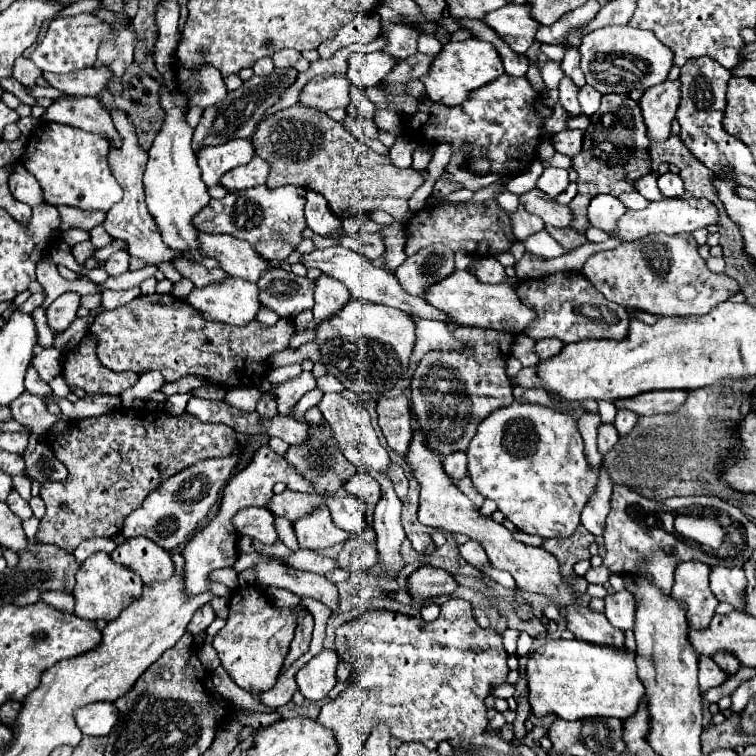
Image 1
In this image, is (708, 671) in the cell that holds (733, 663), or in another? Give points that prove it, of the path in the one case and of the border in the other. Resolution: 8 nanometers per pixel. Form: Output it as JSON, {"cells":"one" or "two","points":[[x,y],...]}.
{"cells":"two","points":[[713,657],[713,660],[717,663],[717,666],[720,666],[720,669],[724,670],[725,674],[728,674],[730,676]]}

